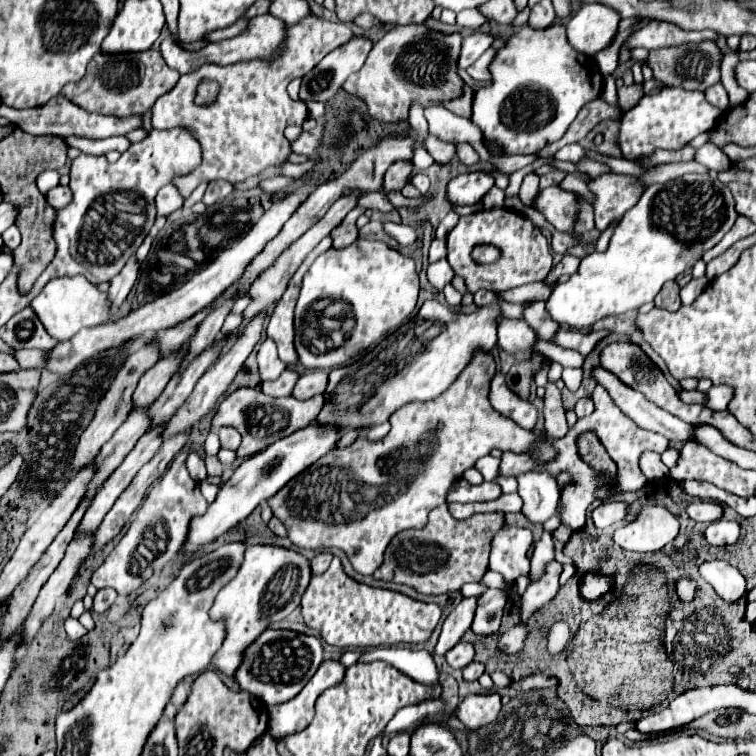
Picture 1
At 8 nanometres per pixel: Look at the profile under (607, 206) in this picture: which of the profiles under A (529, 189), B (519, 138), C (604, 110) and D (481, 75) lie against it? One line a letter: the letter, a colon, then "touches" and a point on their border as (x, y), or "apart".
A: apart
B: apart
C: apart
D: apart

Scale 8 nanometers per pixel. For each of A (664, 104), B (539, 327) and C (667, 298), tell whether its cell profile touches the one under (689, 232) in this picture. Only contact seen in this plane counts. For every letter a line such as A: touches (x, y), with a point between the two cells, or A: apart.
A: apart
B: touches (547, 310)
C: touches (663, 286)

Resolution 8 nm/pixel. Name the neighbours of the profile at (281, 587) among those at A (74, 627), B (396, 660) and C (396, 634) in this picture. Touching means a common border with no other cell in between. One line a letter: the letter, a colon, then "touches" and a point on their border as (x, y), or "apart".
A: apart
B: apart
C: touches (304, 592)

